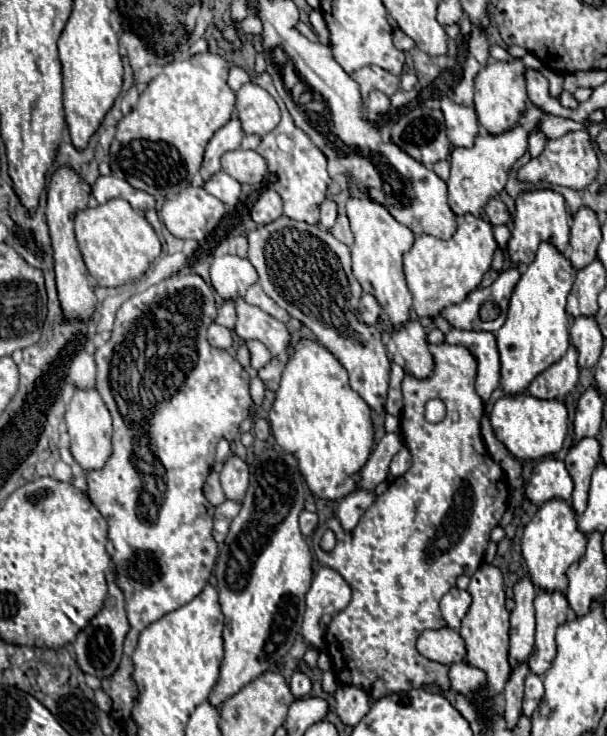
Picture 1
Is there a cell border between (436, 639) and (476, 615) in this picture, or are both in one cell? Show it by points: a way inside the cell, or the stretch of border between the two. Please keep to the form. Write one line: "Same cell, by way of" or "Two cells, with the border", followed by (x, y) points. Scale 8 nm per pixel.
Two cells, with the border (458, 631), (458, 633), (461, 635), (461, 638), (463, 638), (463, 640), (465, 641), (465, 646), (467, 649), (466, 661)

